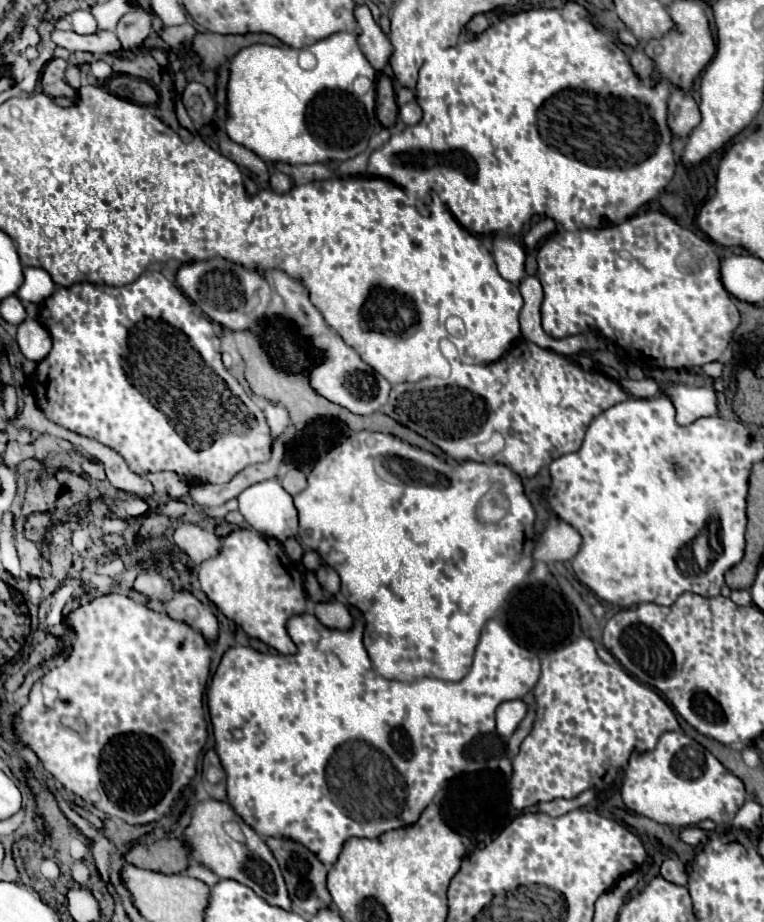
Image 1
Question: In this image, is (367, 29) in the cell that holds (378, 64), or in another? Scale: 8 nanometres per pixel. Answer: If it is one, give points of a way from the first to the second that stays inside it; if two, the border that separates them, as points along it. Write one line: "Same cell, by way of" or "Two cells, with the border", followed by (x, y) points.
Same cell, by way of (379, 54), (374, 36)

